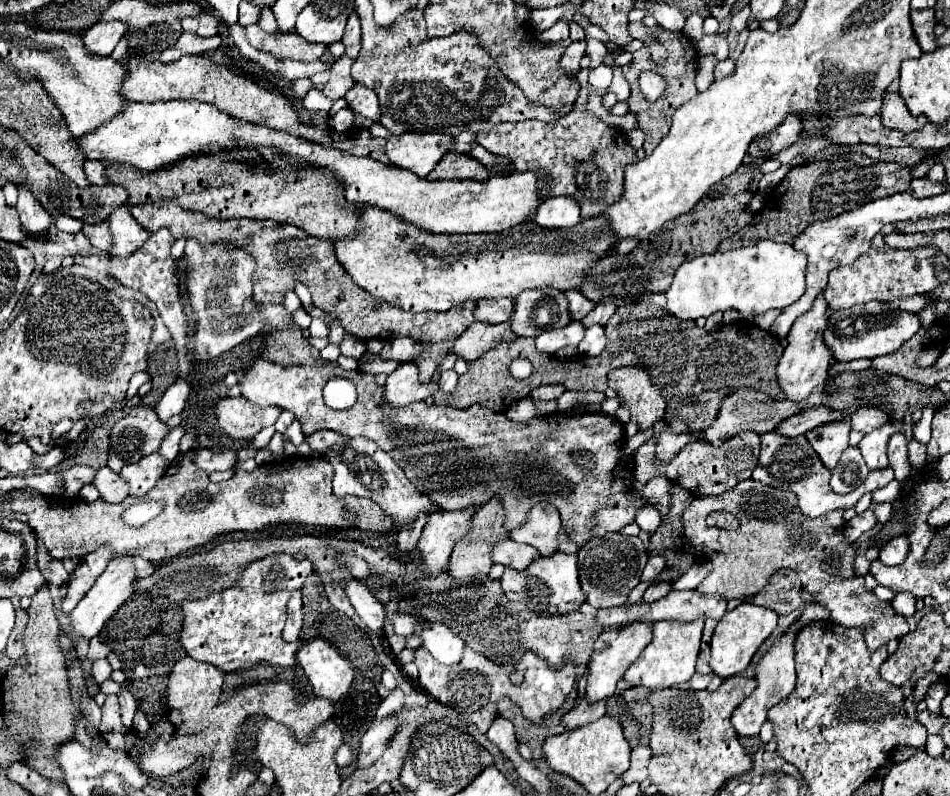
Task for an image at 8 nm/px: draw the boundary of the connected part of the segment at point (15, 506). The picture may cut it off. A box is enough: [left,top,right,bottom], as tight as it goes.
[3,452,393,562]

